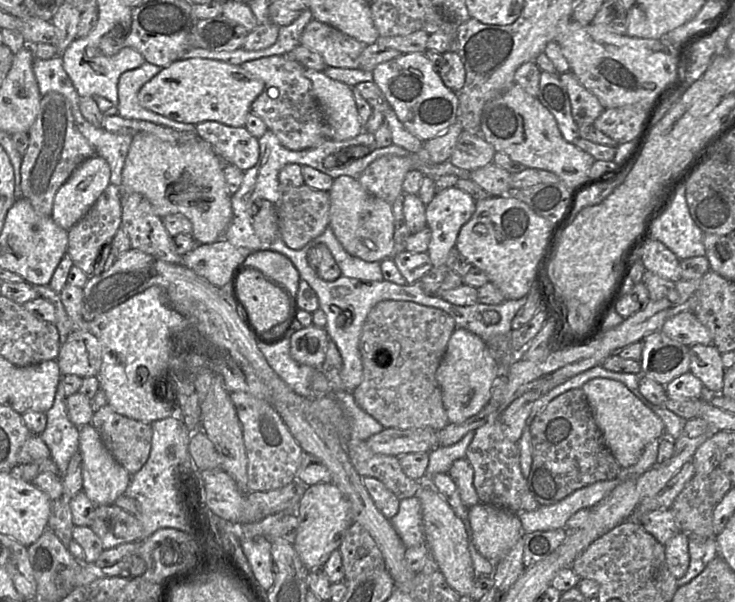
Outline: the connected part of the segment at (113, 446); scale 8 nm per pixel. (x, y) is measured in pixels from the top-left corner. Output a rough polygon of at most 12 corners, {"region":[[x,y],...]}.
{"region":[[109,404],[90,423],[130,475],[149,458],[151,424]]}

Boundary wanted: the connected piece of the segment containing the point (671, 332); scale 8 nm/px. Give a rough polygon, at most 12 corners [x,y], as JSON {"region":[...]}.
{"region":[[693,313],[667,319],[661,331],[687,347],[713,345]]}

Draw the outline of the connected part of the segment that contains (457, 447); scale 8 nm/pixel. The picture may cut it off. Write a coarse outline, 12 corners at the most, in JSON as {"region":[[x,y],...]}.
{"region":[[469,431],[456,443],[430,451],[426,473],[435,474],[447,473],[455,460],[465,457],[474,435]]}

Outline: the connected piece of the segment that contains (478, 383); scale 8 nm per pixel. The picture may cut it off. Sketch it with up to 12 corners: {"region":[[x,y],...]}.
{"region":[[456,328],[435,373],[448,423],[489,401],[500,368]]}

